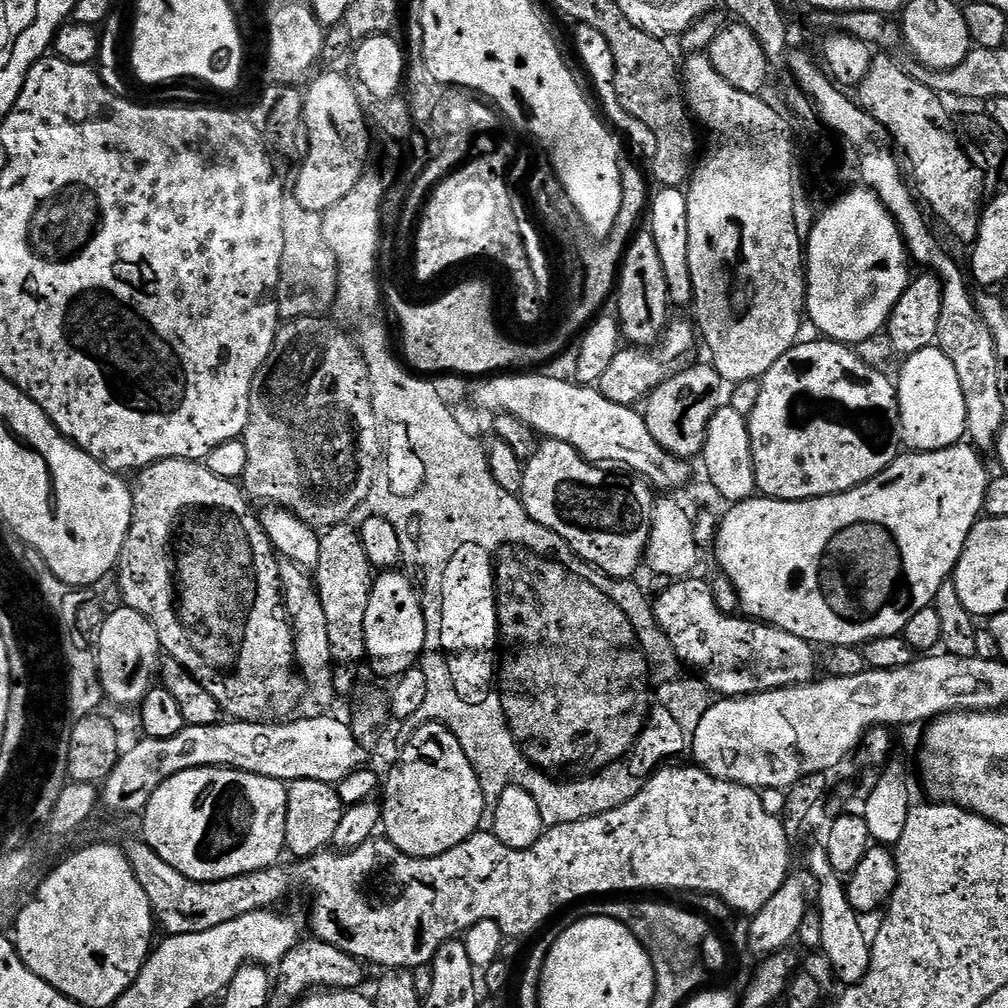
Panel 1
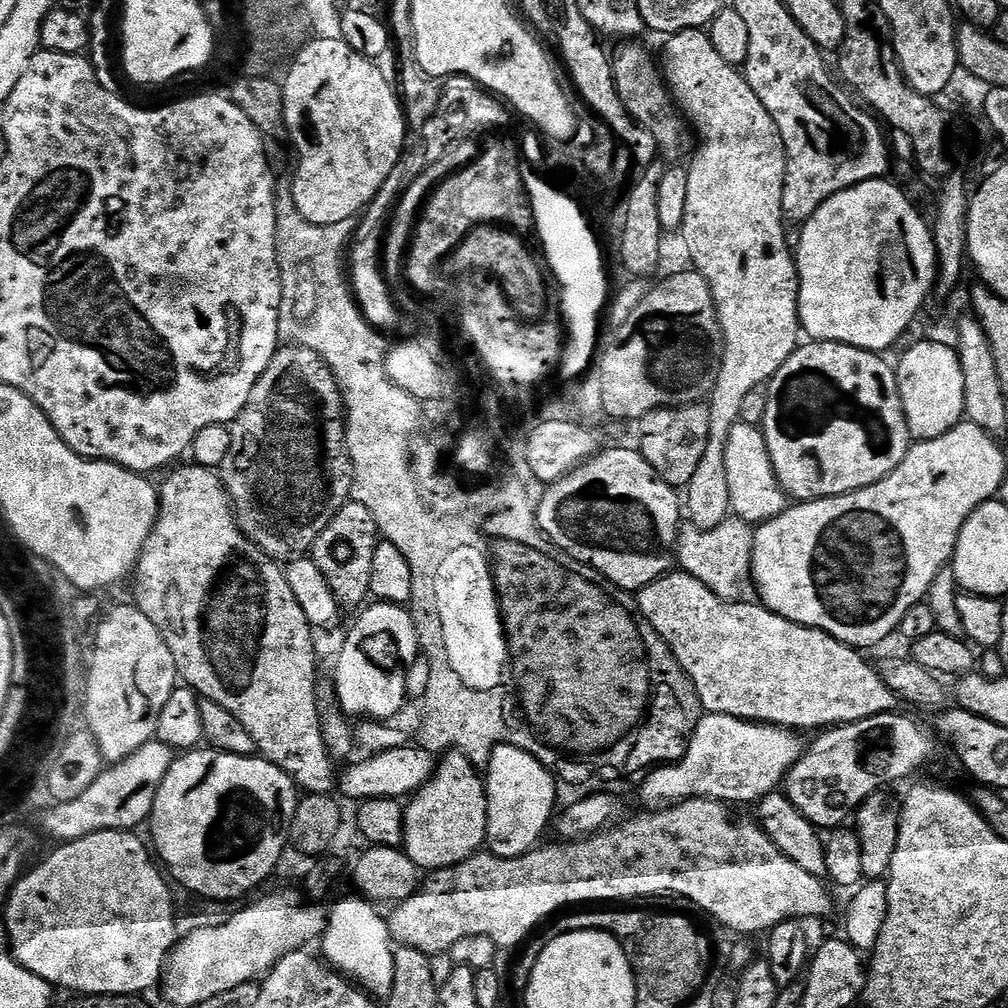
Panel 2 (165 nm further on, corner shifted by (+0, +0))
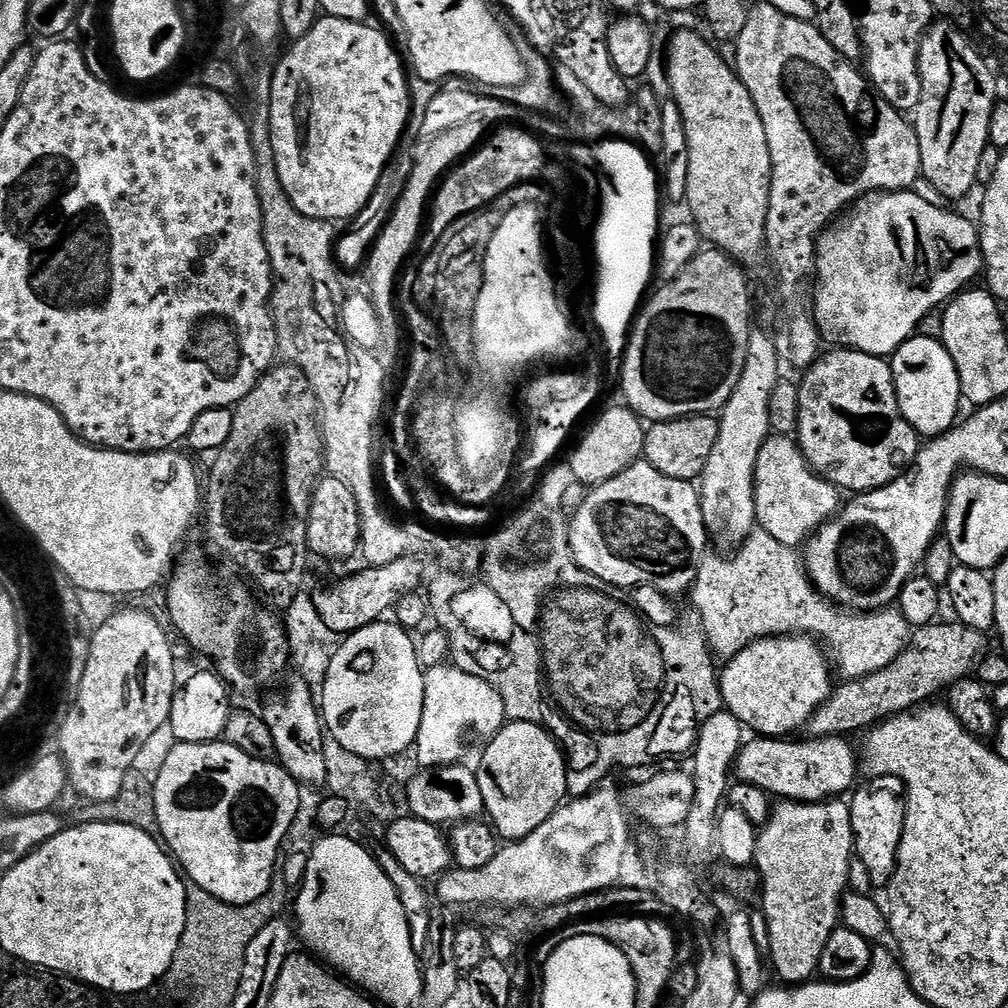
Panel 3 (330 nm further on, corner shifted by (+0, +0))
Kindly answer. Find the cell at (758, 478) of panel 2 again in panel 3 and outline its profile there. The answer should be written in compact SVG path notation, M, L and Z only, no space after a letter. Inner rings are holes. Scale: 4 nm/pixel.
M769 435L754 470L754 506L759 531L778 538L787 548L799 549L823 524L842 507L841 489L822 480L800 453L799 443L792 436Z

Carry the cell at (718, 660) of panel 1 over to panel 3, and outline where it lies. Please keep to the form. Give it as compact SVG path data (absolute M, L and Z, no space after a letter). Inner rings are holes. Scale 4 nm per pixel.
M761 636L725 664L728 665L718 672L724 708L731 712L734 718L738 718L745 729L753 728L756 731L753 733L764 738L791 737L797 733L794 731L807 725L814 710L818 710L818 706L822 706L822 702L826 702L826 698L832 695L834 679L832 680L833 669L830 667L829 657L825 649L810 636Z

